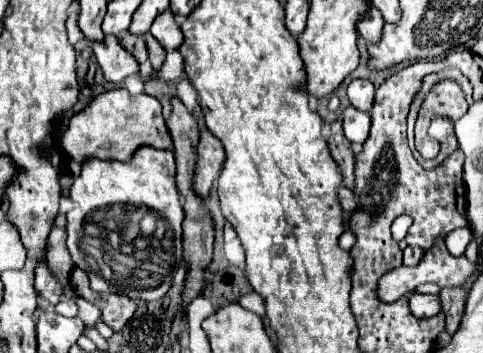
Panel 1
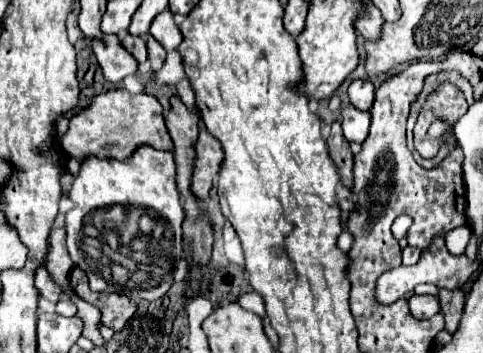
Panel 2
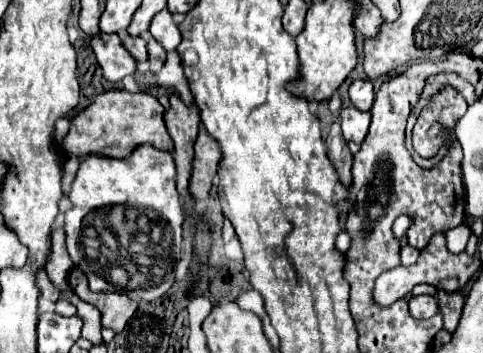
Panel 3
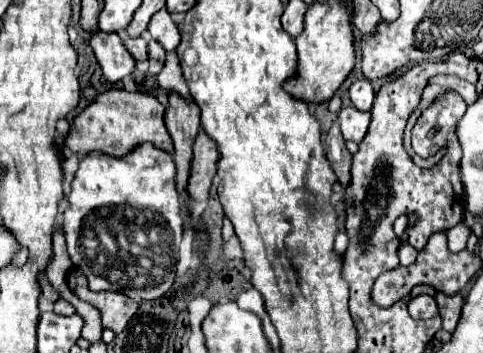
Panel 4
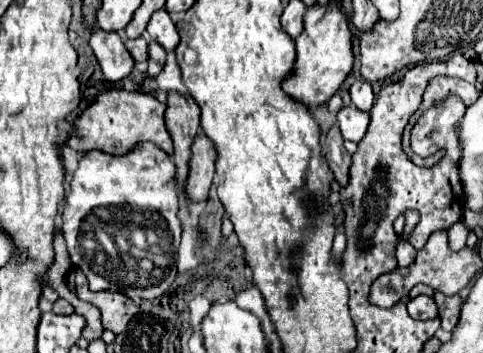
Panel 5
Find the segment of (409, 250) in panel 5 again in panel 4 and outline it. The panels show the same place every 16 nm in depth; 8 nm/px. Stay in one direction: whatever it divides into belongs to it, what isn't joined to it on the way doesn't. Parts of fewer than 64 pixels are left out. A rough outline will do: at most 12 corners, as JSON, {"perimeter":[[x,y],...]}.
{"perimeter":[[410,244],[400,246],[398,256],[402,266],[416,262],[418,250]]}

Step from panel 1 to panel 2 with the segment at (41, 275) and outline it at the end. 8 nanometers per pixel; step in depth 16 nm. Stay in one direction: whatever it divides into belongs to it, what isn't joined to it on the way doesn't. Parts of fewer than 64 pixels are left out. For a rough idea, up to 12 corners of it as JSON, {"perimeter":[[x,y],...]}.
{"perimeter":[[46,266],[36,270],[36,288],[42,298],[56,304],[62,288]]}

